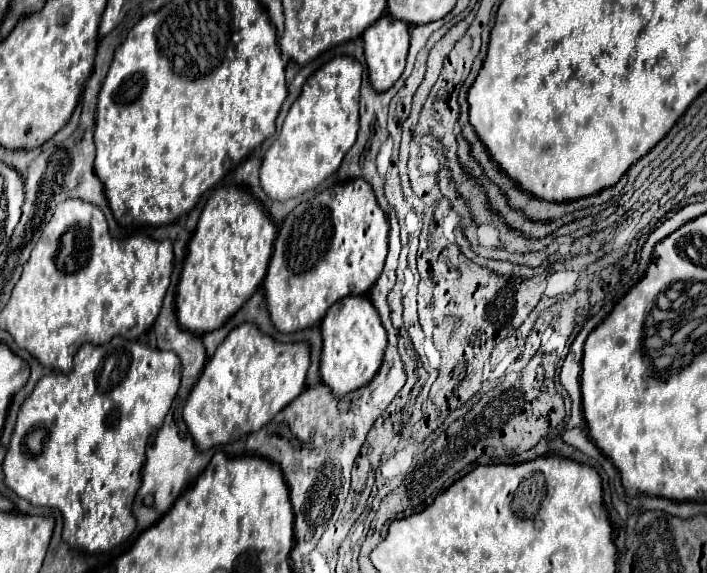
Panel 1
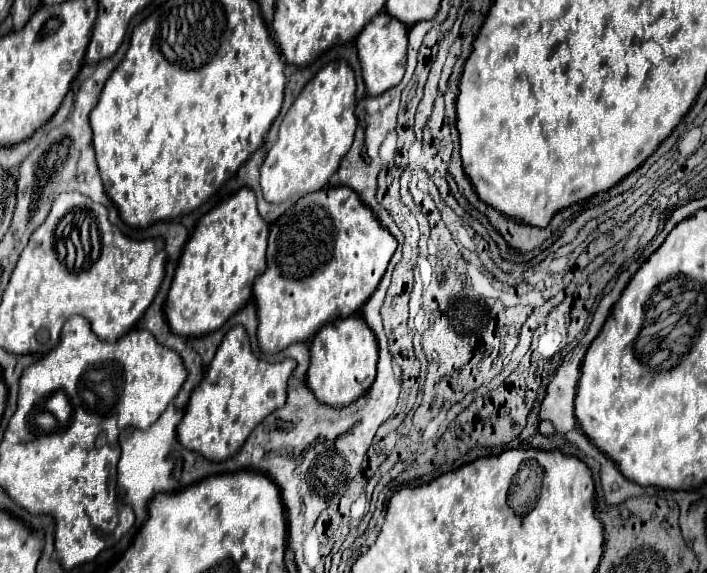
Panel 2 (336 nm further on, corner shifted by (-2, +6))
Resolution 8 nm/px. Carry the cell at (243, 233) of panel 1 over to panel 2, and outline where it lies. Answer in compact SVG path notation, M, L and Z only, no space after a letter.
M249 187L239 189L203 215L185 243L167 301L165 317L173 333L201 337L217 331L233 313L251 299L253 281L265 273L269 225L257 213Z

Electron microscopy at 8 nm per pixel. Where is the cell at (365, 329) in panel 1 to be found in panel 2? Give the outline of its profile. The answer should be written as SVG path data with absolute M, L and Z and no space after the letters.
M361 315L335 319L323 325L311 341L311 365L307 371L307 385L315 393L315 397L325 405L349 405L373 385L377 359L377 337Z

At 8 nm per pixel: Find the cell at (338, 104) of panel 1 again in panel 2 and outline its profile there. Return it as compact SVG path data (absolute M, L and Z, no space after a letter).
M347 61L327 63L297 95L281 121L279 137L261 167L261 191L265 201L283 203L293 195L307 195L327 185L349 151L357 127L355 119L355 75Z

